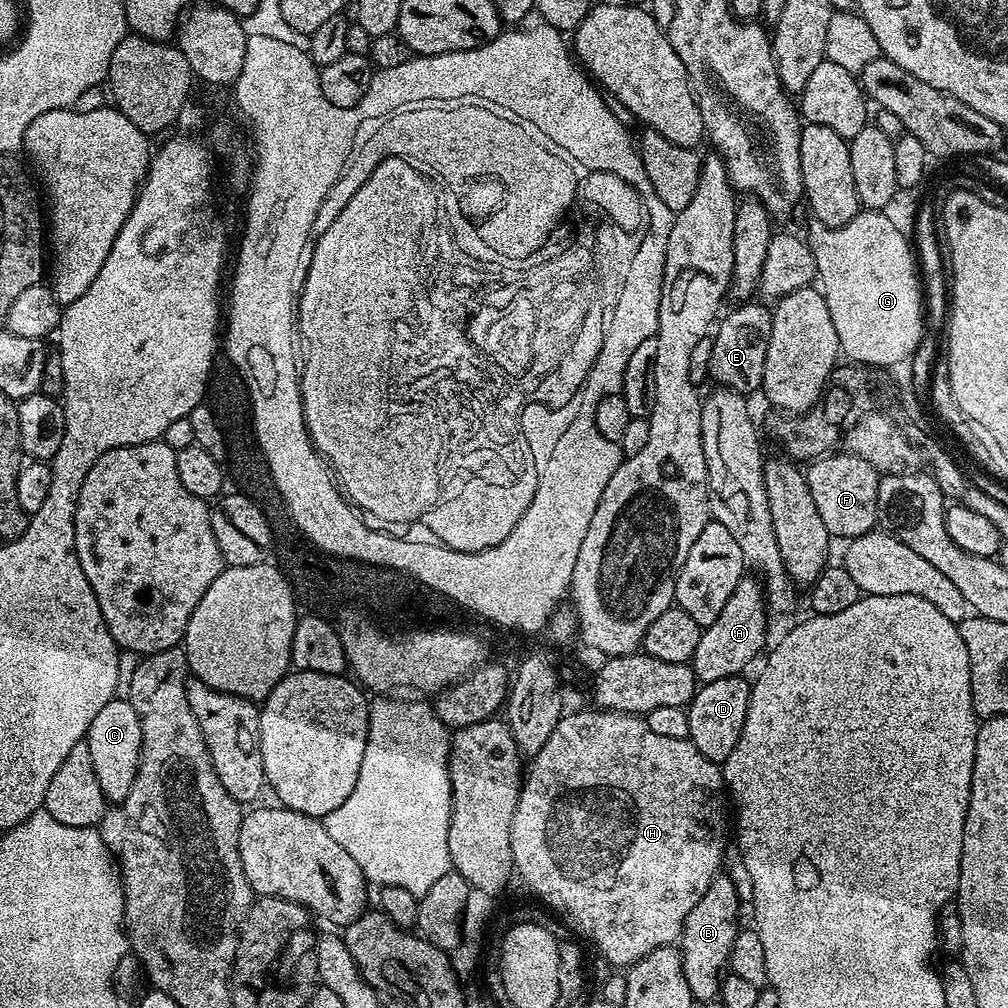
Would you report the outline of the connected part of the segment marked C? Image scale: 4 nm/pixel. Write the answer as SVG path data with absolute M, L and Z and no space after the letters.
M114 698L94 714L94 722L90 722L86 743L90 750L90 762L94 762L94 778L98 778L98 786L102 786L102 794L109 805L123 805L130 794L130 786L134 786L134 774L138 774L140 751L142 750L142 722L138 722L138 714L127 699Z

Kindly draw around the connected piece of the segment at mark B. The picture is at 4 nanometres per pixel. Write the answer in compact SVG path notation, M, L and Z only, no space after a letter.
M721 874L714 878L714 882L710 882L698 906L694 906L694 910L690 910L690 914L684 919L684 931L678 947L684 958L686 986L690 986L693 1001L715 1001L719 997L722 973L728 968L734 938L742 931L740 911L742 905L738 890L734 890L734 882L730 882L726 874Z

